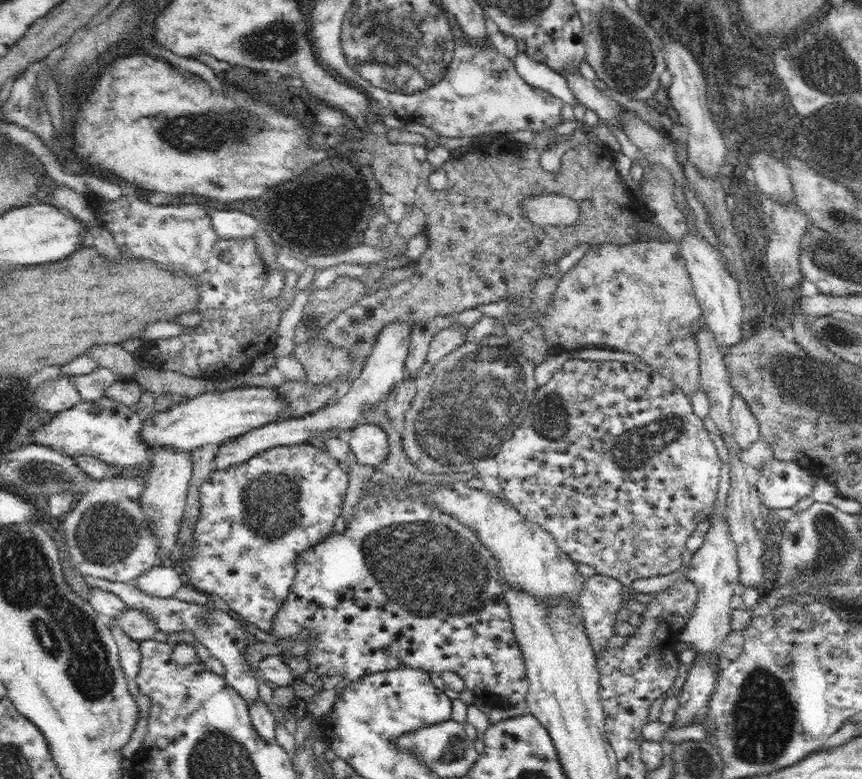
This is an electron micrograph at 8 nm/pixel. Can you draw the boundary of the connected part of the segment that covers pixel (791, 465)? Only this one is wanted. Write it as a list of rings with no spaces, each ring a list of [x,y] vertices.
[[[773,457],[761,468],[755,483],[756,494],[762,504],[771,510],[794,508],[813,491],[814,474],[795,461],[778,460]]]

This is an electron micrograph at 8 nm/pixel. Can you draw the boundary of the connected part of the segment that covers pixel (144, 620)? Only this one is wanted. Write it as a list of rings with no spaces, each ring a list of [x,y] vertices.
[[[125,605],[116,616],[105,617],[106,625],[110,630],[118,628],[120,632],[127,634],[132,641],[140,644],[145,640],[154,639],[156,632],[159,631],[158,622],[143,608]]]

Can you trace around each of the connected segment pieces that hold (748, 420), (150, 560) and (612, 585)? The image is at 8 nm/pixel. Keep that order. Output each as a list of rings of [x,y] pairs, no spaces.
[[[736,388],[732,390],[731,397],[730,414],[733,424],[733,435],[739,442],[739,445],[746,448],[758,441],[759,422],[745,398]]]
[[[126,477],[95,481],[92,492],[64,516],[69,558],[77,572],[93,579],[124,584],[133,582],[140,572],[155,564],[156,543],[152,533],[144,529],[144,515],[140,511],[143,488],[144,483]]]
[[[596,572],[584,578],[576,601],[582,606],[585,627],[595,650],[607,646],[607,640],[615,635],[614,614],[625,598],[624,585],[613,576]]]

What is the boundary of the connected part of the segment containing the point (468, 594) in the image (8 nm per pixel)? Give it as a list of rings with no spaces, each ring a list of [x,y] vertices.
[[[376,474],[362,488],[362,494],[358,498],[355,512],[345,517],[343,532],[331,531],[326,538],[312,544],[296,556],[297,575],[288,595],[285,605],[281,606],[275,620],[276,637],[298,634],[300,630],[311,630],[317,637],[314,652],[307,657],[309,670],[316,672],[323,679],[331,675],[340,674],[347,677],[343,684],[336,689],[338,692],[351,681],[361,680],[367,674],[378,673],[383,670],[396,670],[398,667],[411,666],[416,669],[424,669],[429,673],[436,672],[439,675],[444,670],[456,672],[464,681],[465,689],[472,691],[477,699],[480,699],[491,709],[503,709],[525,704],[526,696],[530,692],[530,682],[527,678],[523,652],[520,650],[517,638],[513,633],[508,605],[504,598],[503,580],[499,560],[480,538],[480,535],[465,522],[462,522],[455,514],[444,511],[444,507],[436,505],[433,501],[435,487],[424,482],[412,480],[403,481],[393,477]]]

